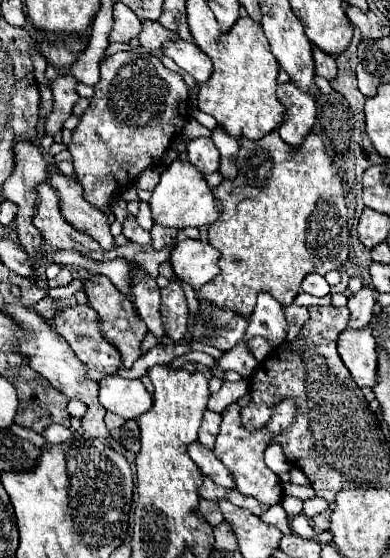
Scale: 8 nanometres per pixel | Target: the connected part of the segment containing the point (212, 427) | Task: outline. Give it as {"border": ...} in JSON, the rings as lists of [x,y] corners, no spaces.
{"border":[[[205,411],[203,423],[201,423],[201,429],[199,429],[199,443],[205,445],[211,451],[215,447],[215,437],[219,433],[219,425],[221,425],[221,415],[213,413],[213,411]]]}

